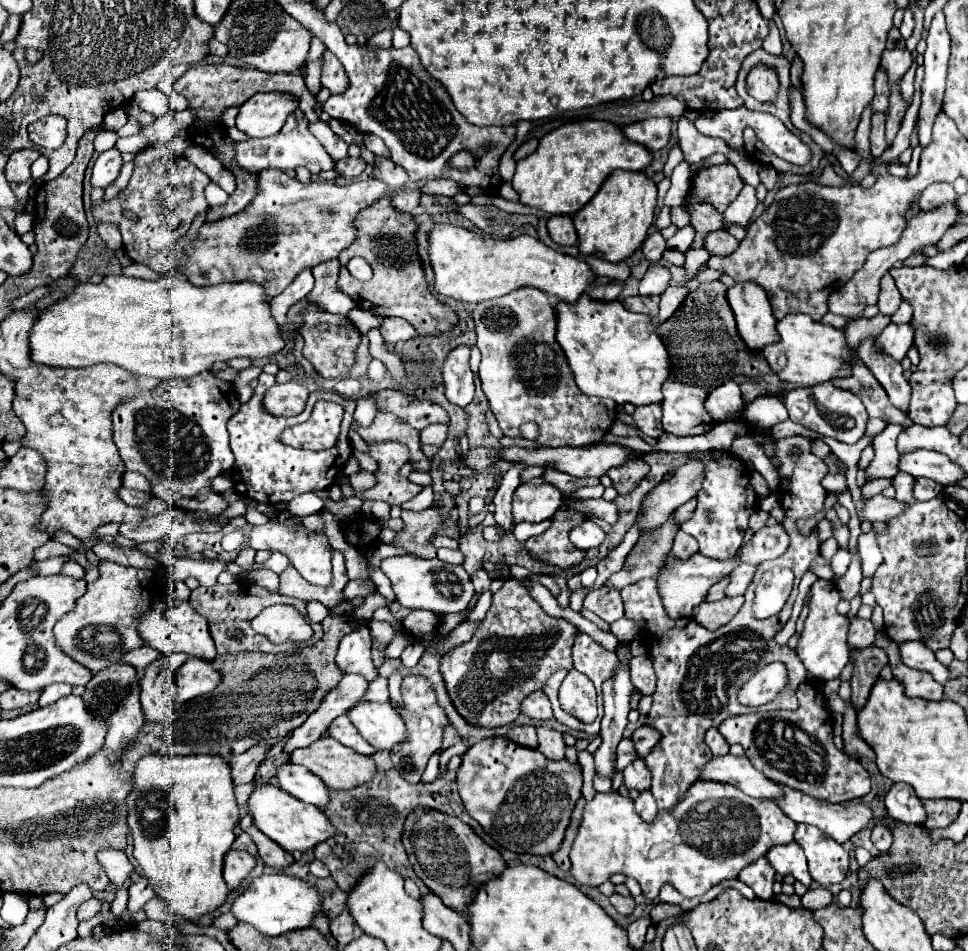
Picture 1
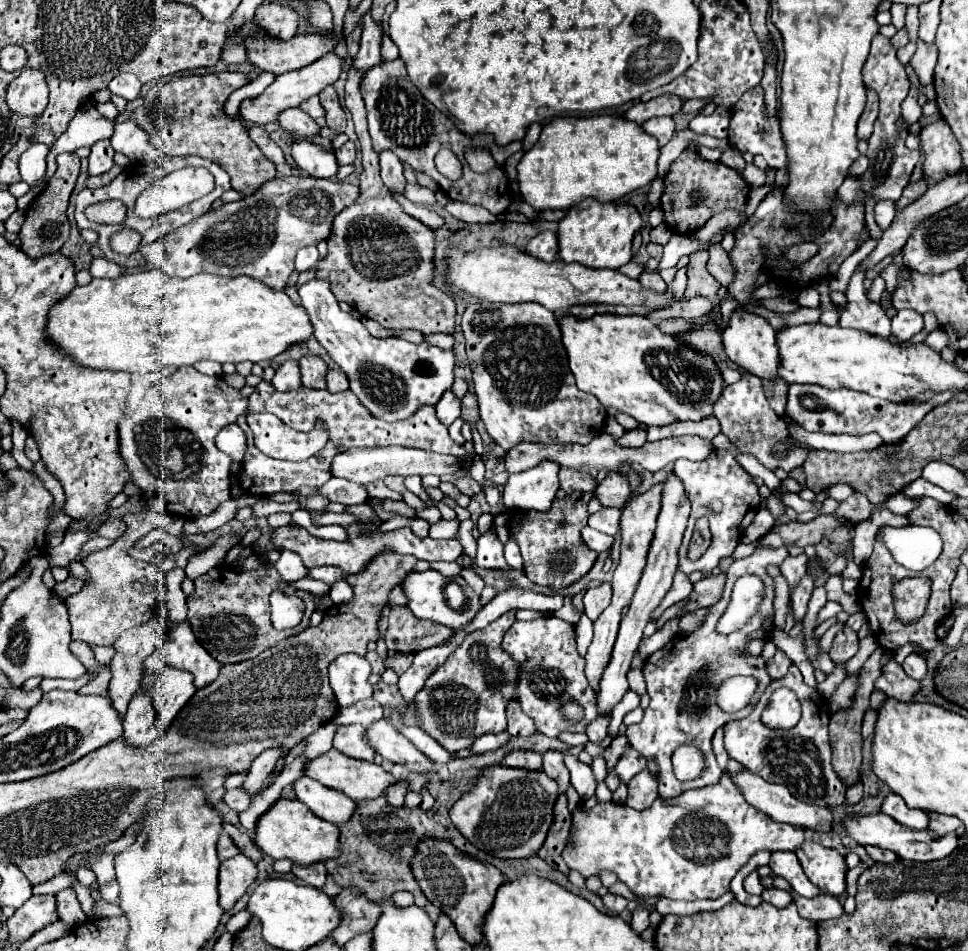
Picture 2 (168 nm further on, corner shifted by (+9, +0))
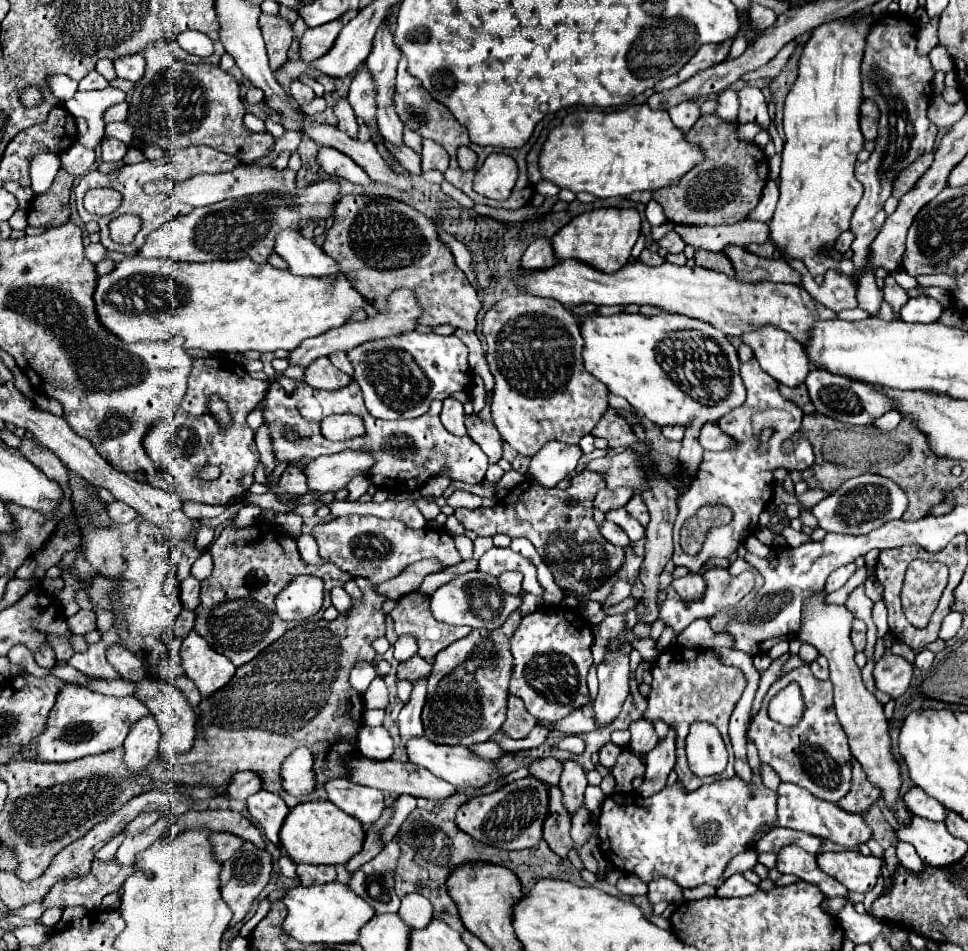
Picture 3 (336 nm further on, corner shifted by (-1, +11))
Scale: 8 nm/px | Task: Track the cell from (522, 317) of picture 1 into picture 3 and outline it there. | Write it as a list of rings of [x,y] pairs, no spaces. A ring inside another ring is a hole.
[[[516,295],[494,303],[482,319],[482,335],[486,339],[486,361],[494,375],[492,421],[502,439],[520,455],[532,457],[548,441],[578,443],[588,435],[608,409],[608,389],[600,385],[582,365],[582,337],[574,315],[556,299]]]

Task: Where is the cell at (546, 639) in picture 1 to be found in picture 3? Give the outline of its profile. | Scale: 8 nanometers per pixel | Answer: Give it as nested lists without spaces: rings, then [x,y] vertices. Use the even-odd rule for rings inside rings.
[[[520,611],[510,613],[510,617],[504,621],[502,627],[494,631],[486,629],[472,629],[472,633],[450,647],[442,649],[432,665],[432,673],[428,677],[428,697],[422,711],[424,721],[424,737],[428,737],[432,743],[440,745],[462,745],[468,747],[472,743],[488,741],[500,725],[506,721],[506,701],[508,701],[508,683],[512,677],[512,653],[510,653],[510,639],[512,633],[520,625]]]

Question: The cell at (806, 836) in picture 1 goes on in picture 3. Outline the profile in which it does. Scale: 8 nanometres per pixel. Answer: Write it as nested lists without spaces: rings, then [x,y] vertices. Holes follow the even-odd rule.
[[[826,851],[816,855],[816,863],[824,873],[838,879],[848,891],[866,893],[870,891],[880,875],[882,859],[862,855],[860,851]]]

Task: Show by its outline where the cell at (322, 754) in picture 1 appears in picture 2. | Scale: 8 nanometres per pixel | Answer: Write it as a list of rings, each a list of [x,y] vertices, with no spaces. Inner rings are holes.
[[[332,748],[330,752],[318,756],[318,760],[312,760],[310,764],[306,764],[306,776],[318,780],[320,784],[344,792],[346,796],[350,796],[352,800],[360,802],[360,800],[374,800],[378,796],[382,796],[386,792],[388,786],[396,784],[396,778],[386,772],[382,766],[374,764],[374,762],[364,762],[364,760],[354,760],[350,756],[344,756],[342,752],[338,752],[336,748]]]

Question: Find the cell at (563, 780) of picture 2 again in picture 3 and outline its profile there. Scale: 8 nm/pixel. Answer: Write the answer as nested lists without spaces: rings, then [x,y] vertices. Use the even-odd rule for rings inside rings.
[[[566,759],[562,777],[560,777],[560,789],[564,793],[564,805],[570,813],[574,813],[584,803],[586,785],[588,785],[588,781],[586,781],[582,765],[574,759]]]

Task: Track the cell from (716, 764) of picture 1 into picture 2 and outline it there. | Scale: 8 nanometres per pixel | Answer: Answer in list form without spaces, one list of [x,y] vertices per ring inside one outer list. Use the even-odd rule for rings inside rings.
[[[742,770],[738,774],[732,774],[734,782],[740,786],[740,792],[746,796],[746,802],[752,804],[754,808],[762,810],[764,814],[768,814],[774,822],[782,822],[782,824],[790,824],[796,828],[806,828],[806,830],[814,830],[814,832],[830,832],[834,826],[832,820],[832,812],[830,808],[822,808],[822,806],[808,806],[800,800],[796,800],[790,790],[782,784],[770,784],[766,780],[762,780],[760,776],[750,774],[748,770]]]

